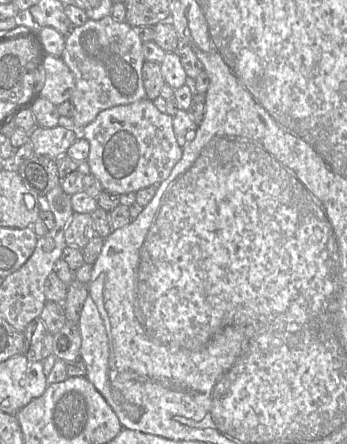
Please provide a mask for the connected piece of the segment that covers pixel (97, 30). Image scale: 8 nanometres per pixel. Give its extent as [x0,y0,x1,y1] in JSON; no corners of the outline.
[61,16,146,131]

